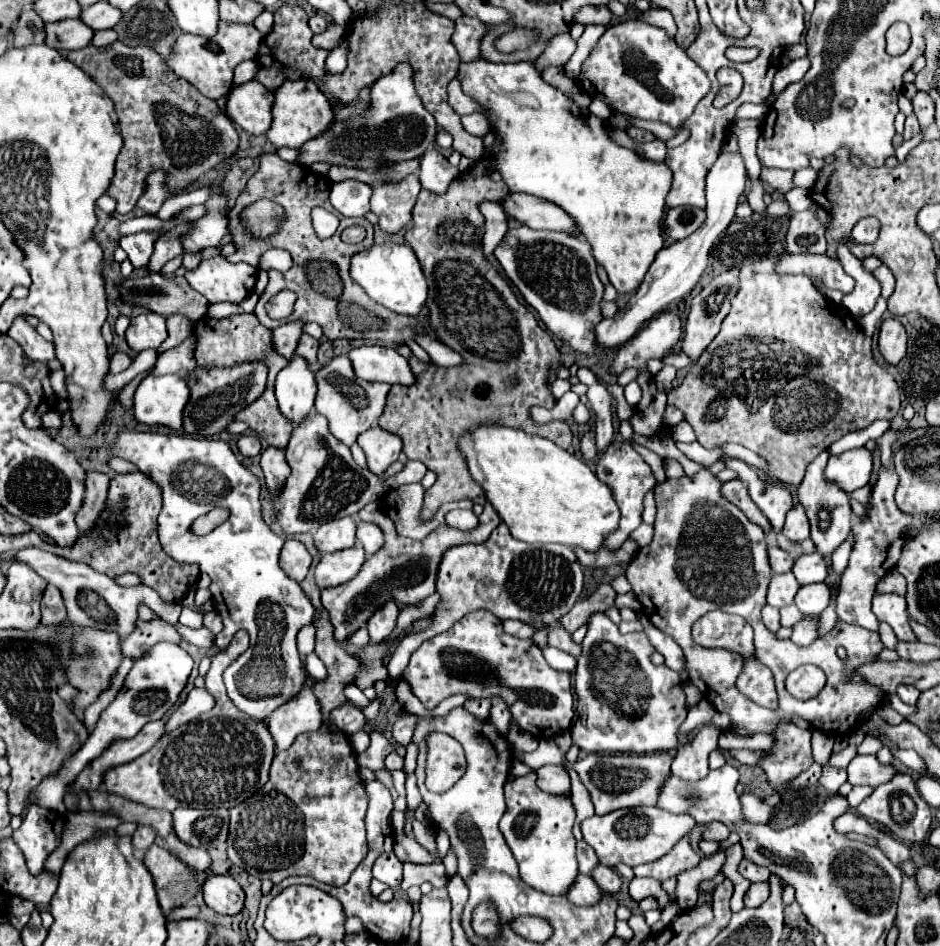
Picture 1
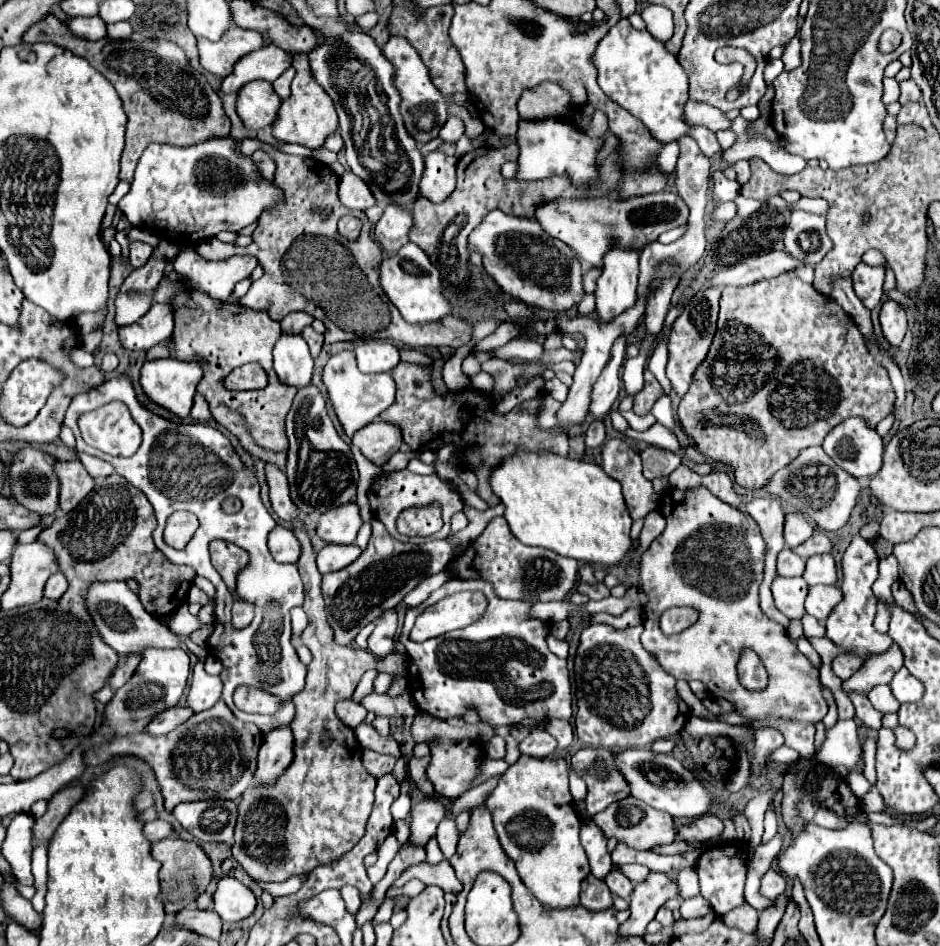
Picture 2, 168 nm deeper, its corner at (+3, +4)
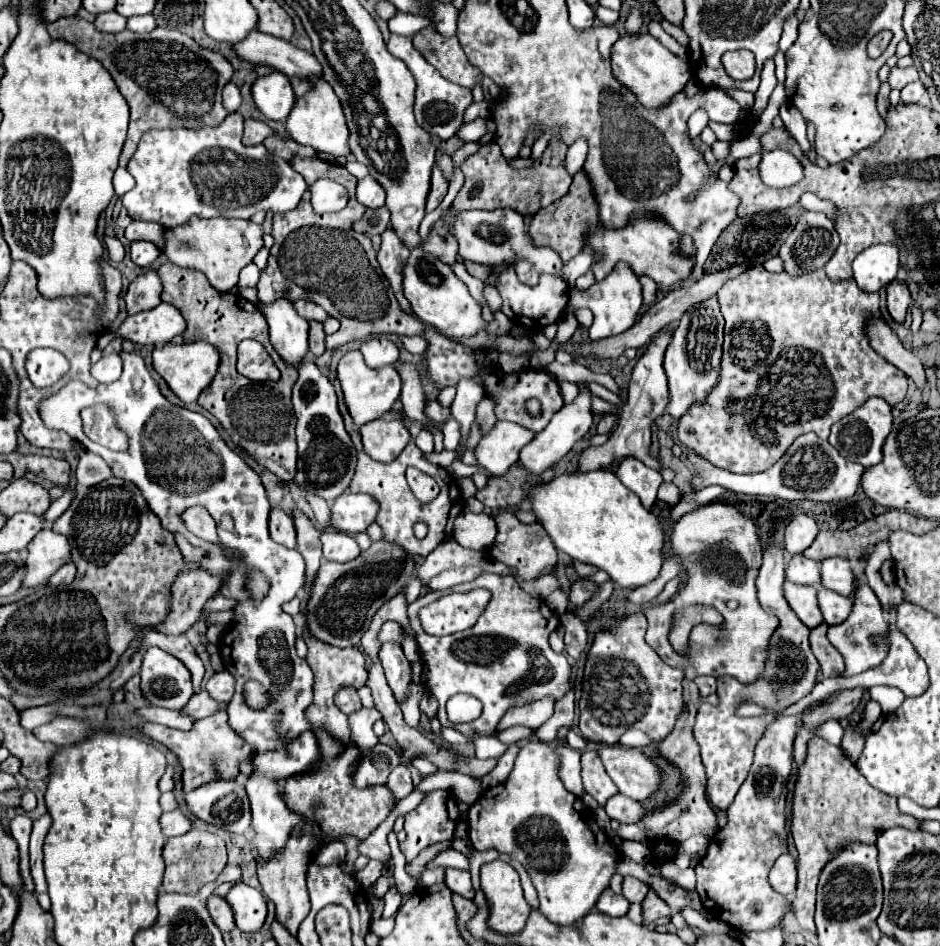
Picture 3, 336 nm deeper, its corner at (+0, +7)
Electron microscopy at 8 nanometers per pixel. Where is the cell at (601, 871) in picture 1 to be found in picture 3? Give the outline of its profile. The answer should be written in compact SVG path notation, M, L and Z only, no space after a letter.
M625 876L623 878L623 896L629 900L629 902L641 902L647 894L647 884L637 880L637 878L631 878L631 876Z

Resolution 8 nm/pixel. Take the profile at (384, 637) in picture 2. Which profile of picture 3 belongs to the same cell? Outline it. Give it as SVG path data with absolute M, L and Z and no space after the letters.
M385 642L379 650L379 660L385 670L387 682L395 692L397 702L401 702L407 694L407 686L411 682L411 666L403 654L403 648L397 642Z

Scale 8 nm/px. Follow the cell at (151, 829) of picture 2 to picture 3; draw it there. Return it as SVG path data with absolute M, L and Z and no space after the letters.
M181 810L163 812L161 818L159 818L159 822L161 822L161 830L163 830L163 834L167 838L181 836L181 834L185 834L191 828L191 820L185 814L181 814Z

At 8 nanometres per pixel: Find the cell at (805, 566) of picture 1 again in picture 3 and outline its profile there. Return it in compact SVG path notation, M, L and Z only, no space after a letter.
M835 556L821 560L821 586L835 590L843 596L849 596L853 592L853 572L847 558Z

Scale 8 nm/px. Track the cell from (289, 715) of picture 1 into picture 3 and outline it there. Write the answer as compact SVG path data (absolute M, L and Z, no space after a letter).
M303 732L301 736L293 738L291 742L283 744L281 748L263 752L253 758L255 772L249 776L245 782L245 790L251 802L251 816L253 816L253 840L251 840L251 850L263 858L269 858L271 854L277 852L277 848L283 848L283 844L289 838L289 832L295 824L299 824L301 816L293 814L289 808L285 808L285 802L281 800L281 788L277 786L279 780L285 780L297 772L309 770L315 764L319 750L315 746L315 736L313 732Z

